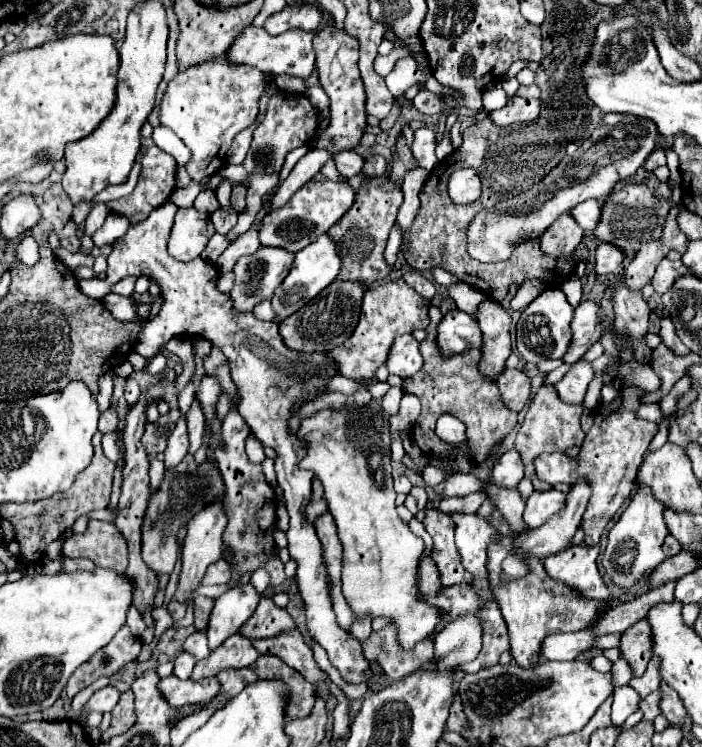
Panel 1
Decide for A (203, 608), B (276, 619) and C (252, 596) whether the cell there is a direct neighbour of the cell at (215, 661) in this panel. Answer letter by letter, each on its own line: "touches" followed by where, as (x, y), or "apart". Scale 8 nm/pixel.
A: apart
B: touches (244, 637)
C: touches (223, 641)

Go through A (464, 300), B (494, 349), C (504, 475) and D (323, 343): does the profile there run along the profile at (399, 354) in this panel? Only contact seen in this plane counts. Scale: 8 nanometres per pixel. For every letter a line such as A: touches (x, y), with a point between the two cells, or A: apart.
A: apart
B: apart
C: apart
D: apart

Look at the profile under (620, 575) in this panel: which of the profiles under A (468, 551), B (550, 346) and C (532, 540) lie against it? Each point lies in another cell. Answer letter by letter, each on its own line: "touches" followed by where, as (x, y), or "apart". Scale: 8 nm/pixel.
A: apart
B: apart
C: apart

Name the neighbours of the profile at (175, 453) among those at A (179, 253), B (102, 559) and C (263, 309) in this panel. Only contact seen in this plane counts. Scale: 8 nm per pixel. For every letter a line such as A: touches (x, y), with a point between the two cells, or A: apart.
A: apart
B: apart
C: apart

